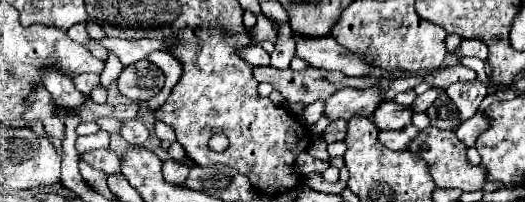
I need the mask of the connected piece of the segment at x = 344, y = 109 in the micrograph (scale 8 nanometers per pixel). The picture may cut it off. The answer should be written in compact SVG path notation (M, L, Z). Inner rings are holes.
M349 87L349 89L337 91L325 101L325 115L329 115L331 121L335 119L347 121L357 113L371 117L373 109L377 109L379 103L383 101L385 99L381 99L381 93L377 91L377 87L367 87L367 89Z

